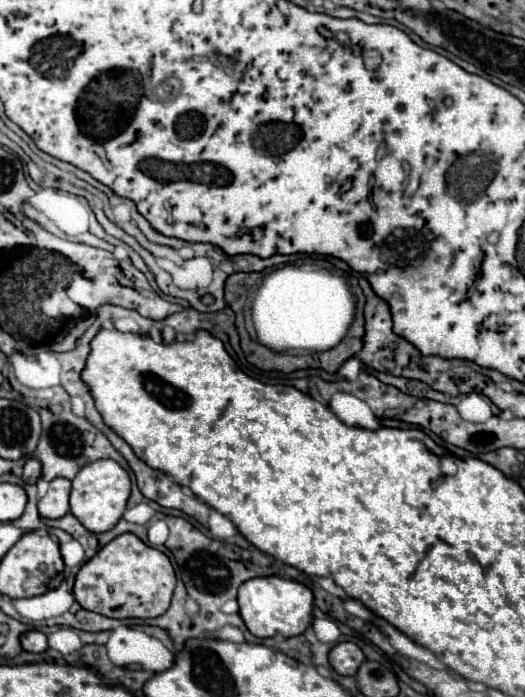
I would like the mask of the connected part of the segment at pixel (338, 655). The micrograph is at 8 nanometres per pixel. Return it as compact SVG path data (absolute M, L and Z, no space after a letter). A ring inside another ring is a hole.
M339 642L329 652L329 662L333 670L343 676L355 676L363 660L365 660L363 652L353 642Z

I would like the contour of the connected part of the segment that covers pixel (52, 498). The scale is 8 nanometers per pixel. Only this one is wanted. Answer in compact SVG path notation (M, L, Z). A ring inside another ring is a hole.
M55 478L49 482L49 492L39 500L39 516L49 520L63 518L69 512L69 490L71 482L67 478Z

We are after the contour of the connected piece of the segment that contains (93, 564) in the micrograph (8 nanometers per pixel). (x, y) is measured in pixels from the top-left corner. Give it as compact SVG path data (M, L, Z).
M121 534L103 546L77 572L75 600L91 612L111 618L155 618L167 612L175 588L175 572L169 558L143 544L135 534Z

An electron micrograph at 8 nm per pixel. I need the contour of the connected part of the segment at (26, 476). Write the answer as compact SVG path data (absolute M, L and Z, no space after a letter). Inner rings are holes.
M29 458L23 466L23 482L27 484L35 484L39 478L41 478L41 464L37 458Z

